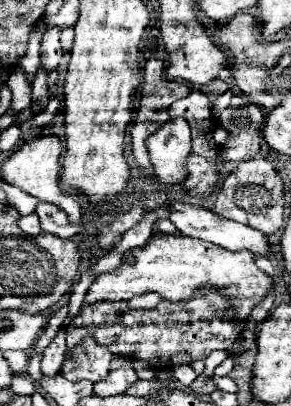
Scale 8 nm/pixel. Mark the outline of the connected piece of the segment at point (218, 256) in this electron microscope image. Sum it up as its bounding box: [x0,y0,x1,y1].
[85,237,273,325]

